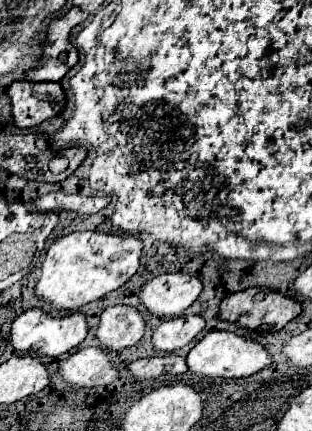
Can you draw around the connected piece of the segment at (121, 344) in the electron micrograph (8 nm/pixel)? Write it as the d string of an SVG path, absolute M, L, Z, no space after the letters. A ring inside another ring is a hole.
M110 306L100 316L96 338L104 350L124 350L140 342L146 330L144 316L132 306Z

